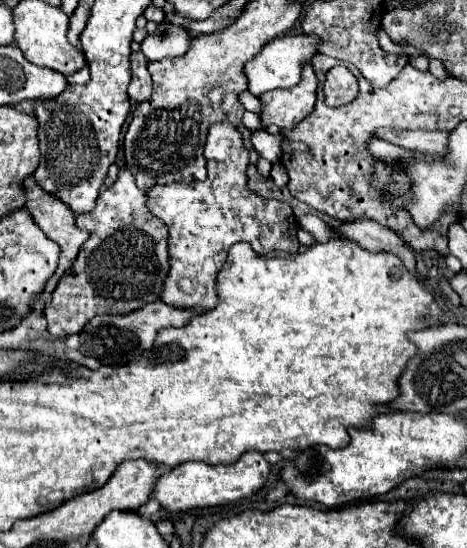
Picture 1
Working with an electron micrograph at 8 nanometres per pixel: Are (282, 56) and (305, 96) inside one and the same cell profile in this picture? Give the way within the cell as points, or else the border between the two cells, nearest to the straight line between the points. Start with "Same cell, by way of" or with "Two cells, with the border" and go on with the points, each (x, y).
Two cells, with the border (265, 92), (270, 92), (271, 90), (276, 89), (293, 88), (293, 86), (297, 86), (297, 84), (301, 81), (303, 68), (306, 65), (310, 65)

